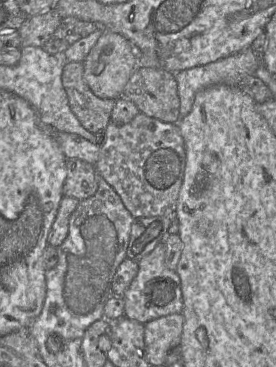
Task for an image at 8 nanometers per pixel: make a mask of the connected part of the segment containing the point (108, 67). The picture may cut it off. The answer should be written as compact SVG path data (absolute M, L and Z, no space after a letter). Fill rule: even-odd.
M104 29L84 60L84 80L92 92L102 99L117 99L123 92L131 75L138 67L137 51L133 44L123 35Z

